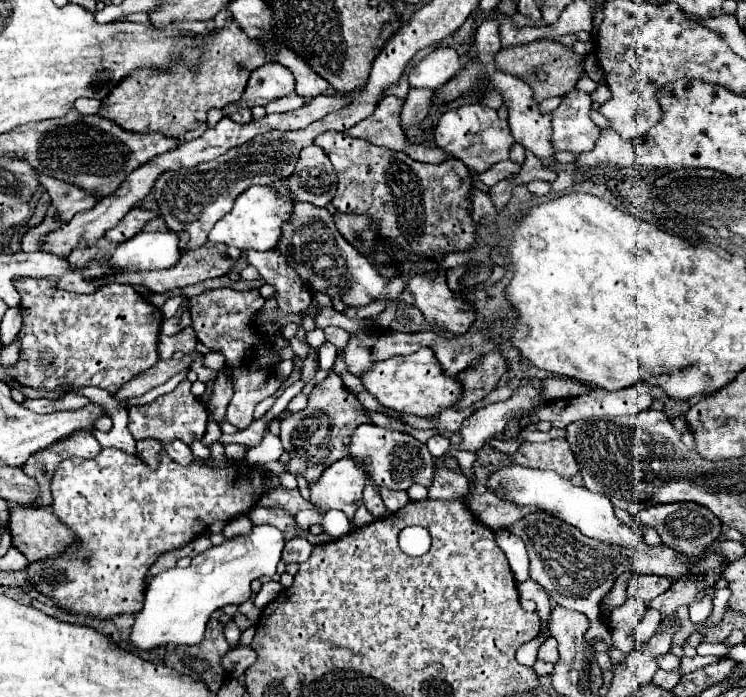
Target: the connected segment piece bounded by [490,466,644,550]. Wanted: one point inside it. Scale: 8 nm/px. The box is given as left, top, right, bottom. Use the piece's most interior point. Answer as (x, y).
(590, 512)

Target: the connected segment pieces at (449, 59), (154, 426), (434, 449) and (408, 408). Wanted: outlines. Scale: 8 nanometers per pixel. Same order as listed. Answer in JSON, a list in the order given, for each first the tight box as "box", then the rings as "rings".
[{"box":[410,48,462,90],"rings":[[[436,48],[422,62],[418,62],[410,72],[412,88],[430,88],[438,90],[462,68],[460,56],[454,48]]]},{"box":[130,380,208,444],"rings":[[[182,380],[172,392],[156,398],[152,404],[146,406],[134,406],[132,408],[132,418],[130,418],[130,428],[132,436],[136,440],[146,440],[154,438],[158,442],[172,442],[172,440],[182,440],[184,444],[192,444],[194,440],[200,440],[206,432],[206,422],[208,422],[208,412],[206,406],[196,400],[196,396],[190,392],[190,382]]]},{"box":[426,436,448,458],"rings":[[[432,436],[428,442],[426,442],[426,448],[428,452],[434,456],[434,458],[440,458],[446,450],[448,450],[448,440],[444,436]]]},{"box":[364,348,462,416],"rings":[[[422,348],[408,356],[392,356],[390,360],[374,364],[370,372],[364,374],[364,388],[376,396],[376,400],[396,412],[414,414],[414,416],[438,416],[442,410],[454,406],[460,400],[462,384],[448,376],[440,362],[434,358],[432,348]]]}]

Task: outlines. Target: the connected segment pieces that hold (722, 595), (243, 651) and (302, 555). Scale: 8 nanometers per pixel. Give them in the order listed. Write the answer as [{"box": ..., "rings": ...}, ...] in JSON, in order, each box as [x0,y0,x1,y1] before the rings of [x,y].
[{"box":[702,587,730,627],"rings":[[[727,587],[717,590],[712,596],[713,611],[702,624],[712,627],[719,625],[724,616],[729,598],[730,590]]]},{"box":[222,646,256,678],"rings":[[[236,646],[222,658],[222,668],[232,678],[240,678],[254,662],[256,662],[256,652],[250,646]]]},{"box":[282,538,314,564],"rings":[[[292,538],[292,540],[286,544],[286,548],[284,548],[282,562],[284,562],[284,564],[290,564],[290,562],[302,564],[306,558],[310,558],[312,548],[314,548],[314,546],[312,546],[306,538]]]}]

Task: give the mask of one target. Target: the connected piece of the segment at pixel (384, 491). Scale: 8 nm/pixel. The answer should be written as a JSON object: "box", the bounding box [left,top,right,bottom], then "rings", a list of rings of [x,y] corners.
{"box":[378,488,410,512],"rings":[[[378,488],[378,492],[380,492],[380,496],[382,496],[382,500],[390,512],[398,512],[400,508],[404,508],[410,502],[406,492],[396,492],[390,488]]]}

